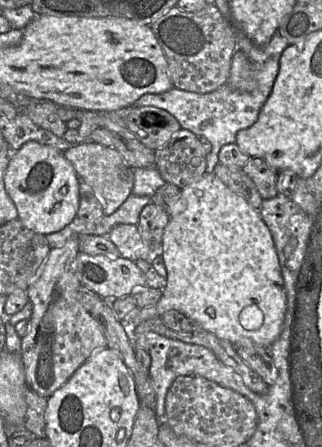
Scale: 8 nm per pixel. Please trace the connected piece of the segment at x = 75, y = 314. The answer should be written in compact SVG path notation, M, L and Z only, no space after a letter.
M73 236L60 248L51 249L41 276L26 290L33 312L28 332L21 338L21 357L27 386L47 399L94 351L107 346L99 324L77 299L82 284L72 263L79 252L78 236Z

